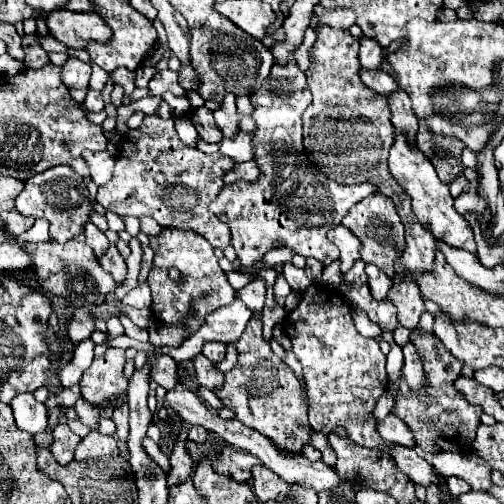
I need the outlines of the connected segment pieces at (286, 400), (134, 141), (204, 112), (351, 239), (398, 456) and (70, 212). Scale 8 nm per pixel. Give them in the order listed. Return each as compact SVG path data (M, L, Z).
M254 366L244 370L244 374L228 374L224 388L216 394L230 410L234 410L236 420L268 436L278 448L288 452L302 452L302 446L310 440L308 408L304 404L304 390L294 376L294 372L284 366Z
M162 104L156 114L144 118L140 128L130 130L122 138L114 176L108 184L98 188L96 200L104 210L118 216L152 216L160 226L190 228L204 236L214 248L224 250L230 246L230 230L208 210L208 206L224 188L224 174L228 174L234 164L236 162L222 152L204 154L178 140L172 112Z
M206 106L196 108L196 112L194 112L194 116L192 116L192 122L194 122L198 134L200 134L206 142L220 142L220 140L222 140L222 130L214 124L212 110L210 110L210 108L206 108Z
M336 226L328 232L328 238L338 246L340 250L340 270L346 274L352 264L360 258L360 240L346 228L346 226Z
M394 444L388 448L388 454L394 460L394 464L398 466L398 470L404 472L410 480L414 480L422 486L436 482L436 472L432 470L432 466L424 458L420 458L412 448Z
M54 166L38 176L26 180L24 190L16 200L16 208L22 216L46 218L50 222L50 236L54 242L64 244L72 240L76 234L82 232L82 224L88 220L90 214L90 200L88 188L82 182L82 176L74 174L68 166Z

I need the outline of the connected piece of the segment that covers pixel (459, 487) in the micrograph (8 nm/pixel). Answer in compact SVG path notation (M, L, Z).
M450 476L450 478L446 478L446 484L448 484L448 490L450 490L452 496L458 496L458 494L470 490L468 482L462 480L462 478L458 478L458 476Z

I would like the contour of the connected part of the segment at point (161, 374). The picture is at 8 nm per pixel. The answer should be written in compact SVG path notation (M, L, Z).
M148 354L146 356L150 364L150 380L154 380L158 386L170 390L178 384L176 380L176 360L166 354Z

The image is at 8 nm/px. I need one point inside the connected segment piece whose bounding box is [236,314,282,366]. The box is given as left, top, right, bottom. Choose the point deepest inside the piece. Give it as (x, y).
(252, 349)

